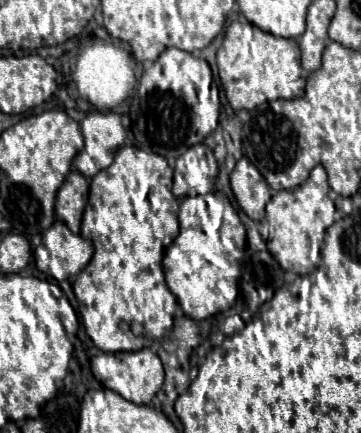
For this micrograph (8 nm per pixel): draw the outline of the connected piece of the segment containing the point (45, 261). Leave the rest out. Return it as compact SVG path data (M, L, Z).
M54 222L42 244L34 250L34 260L38 270L57 282L68 280L74 274L82 272L92 258L92 242L72 234L64 222Z

